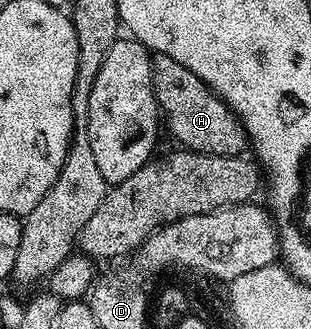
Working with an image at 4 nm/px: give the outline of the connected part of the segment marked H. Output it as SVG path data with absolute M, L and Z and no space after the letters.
M161 53L153 56L154 61L154 96L158 102L159 112L164 116L164 127L170 130L178 145L181 145L187 151L199 151L205 155L242 155L248 147L248 136L242 128L242 122L237 115L227 107L223 99L192 69L184 69L180 61Z

